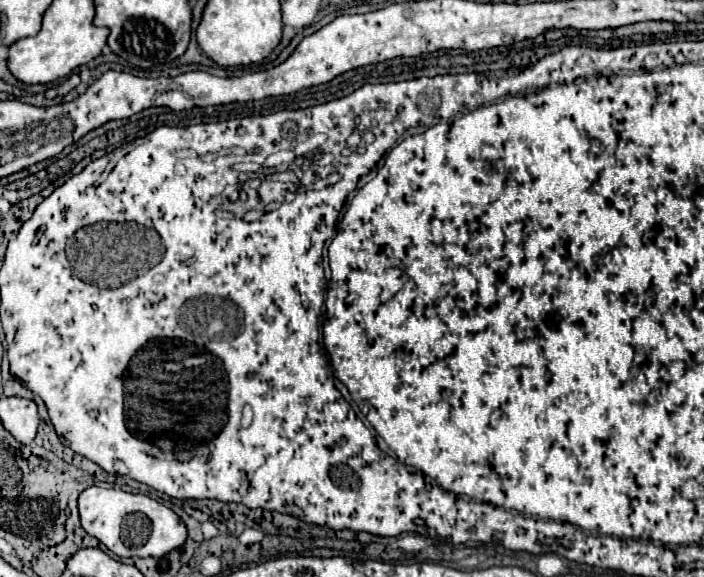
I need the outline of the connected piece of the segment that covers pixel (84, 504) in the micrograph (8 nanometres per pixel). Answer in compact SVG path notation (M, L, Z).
M90 486L80 494L78 510L82 528L120 558L162 558L186 542L184 522L170 508L144 494L128 494L118 488Z

